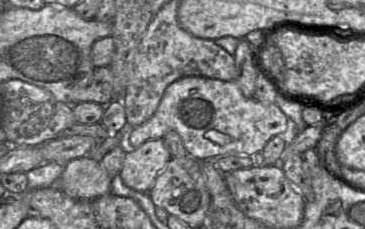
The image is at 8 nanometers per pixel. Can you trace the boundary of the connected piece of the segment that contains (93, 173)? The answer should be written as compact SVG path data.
M84 156L64 164L56 187L71 198L89 200L110 193L111 182L101 161Z

